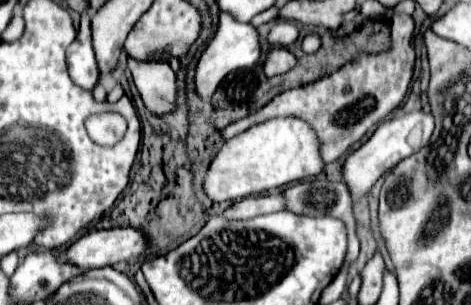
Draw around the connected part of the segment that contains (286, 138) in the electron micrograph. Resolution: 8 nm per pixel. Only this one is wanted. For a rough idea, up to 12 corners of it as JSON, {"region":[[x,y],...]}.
{"region":[[298,117],[228,139],[204,185],[242,199],[316,177],[320,139]]}

